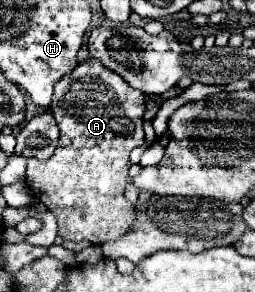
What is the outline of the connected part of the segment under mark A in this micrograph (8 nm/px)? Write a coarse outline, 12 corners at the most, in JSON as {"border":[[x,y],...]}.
{"border":[[95,58],[61,78],[27,186],[63,240],[131,232],[145,96]]}

